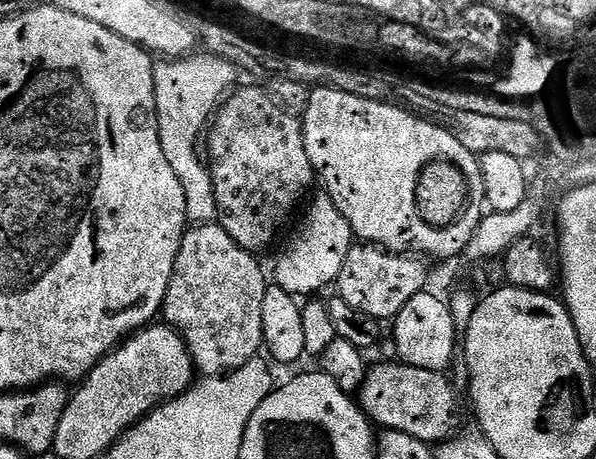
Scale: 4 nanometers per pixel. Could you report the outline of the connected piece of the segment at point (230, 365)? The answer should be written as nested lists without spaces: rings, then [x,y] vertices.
[[[219,223],[211,225],[192,225],[185,232],[180,250],[178,251],[178,259],[174,263],[174,275],[170,279],[170,287],[166,291],[166,299],[164,300],[164,308],[162,317],[167,324],[179,333],[182,340],[186,343],[188,354],[192,356],[192,364],[197,374],[204,377],[222,377],[226,373],[232,373],[238,367],[246,367],[246,363],[257,360],[261,356],[264,349],[264,336],[262,335],[262,299],[266,295],[269,282],[264,281],[264,269],[256,262],[257,254],[255,252],[243,249],[238,243],[234,243],[234,239],[230,239],[230,235]]]

